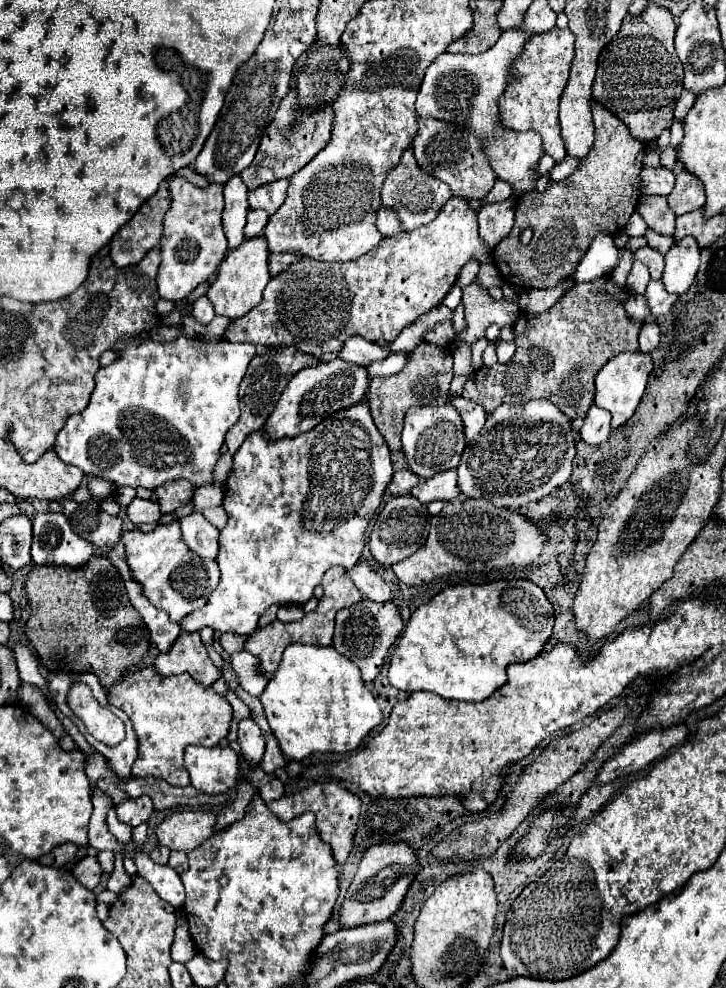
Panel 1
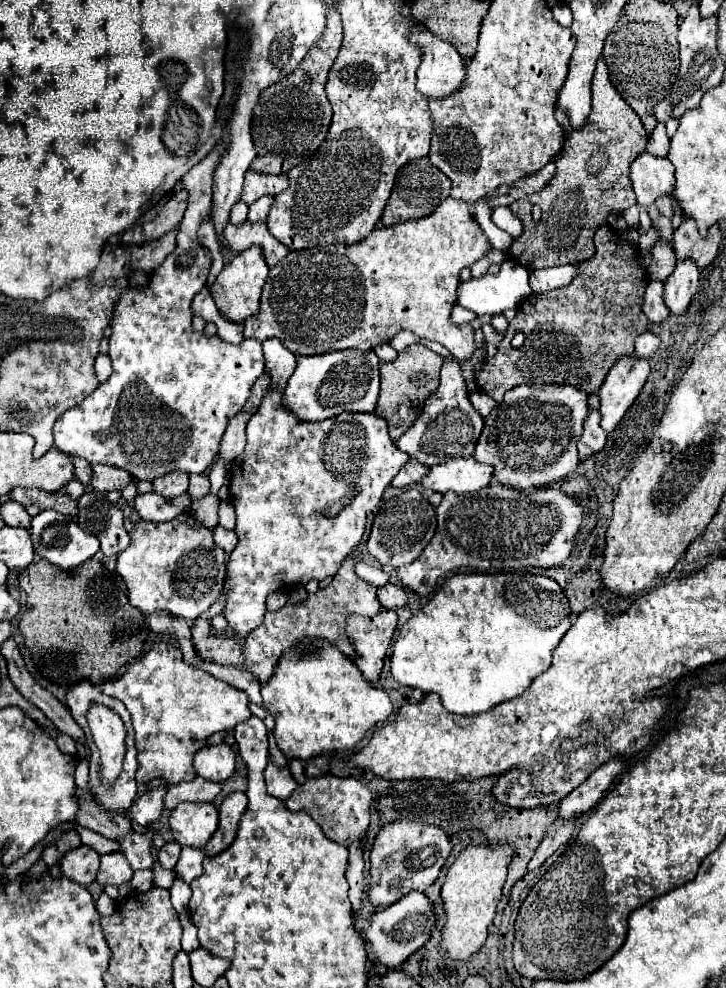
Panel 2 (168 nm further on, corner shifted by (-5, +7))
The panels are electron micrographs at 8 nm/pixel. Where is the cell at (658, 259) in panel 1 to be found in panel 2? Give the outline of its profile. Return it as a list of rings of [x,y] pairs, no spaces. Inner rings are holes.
[[[660,240],[652,248],[652,264],[648,266],[648,276],[652,280],[666,282],[668,276],[674,272],[674,264],[676,264],[676,256],[674,256],[672,246],[668,242]]]

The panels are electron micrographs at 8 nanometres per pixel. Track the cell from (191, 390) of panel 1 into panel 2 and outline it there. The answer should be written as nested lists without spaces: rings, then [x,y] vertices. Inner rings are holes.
[[[214,150],[210,152],[210,156],[206,156],[200,164],[196,164],[184,178],[182,178],[182,184],[184,188],[190,192],[190,198],[188,198],[188,208],[186,208],[186,214],[184,214],[184,220],[180,222],[180,230],[178,230],[178,246],[176,250],[150,274],[150,280],[148,280],[148,288],[144,292],[136,292],[136,288],[128,288],[126,294],[122,294],[122,298],[118,300],[118,306],[114,308],[114,316],[112,316],[112,336],[110,336],[110,360],[112,360],[112,376],[108,378],[108,382],[100,384],[96,388],[94,394],[90,394],[86,400],[82,400],[82,404],[78,404],[76,408],[70,408],[68,412],[64,412],[56,424],[54,424],[54,446],[70,456],[80,456],[92,464],[108,464],[108,466],[116,466],[116,468],[122,468],[126,472],[130,472],[134,478],[138,480],[154,480],[158,476],[164,476],[172,470],[182,470],[182,472],[188,472],[188,474],[202,474],[214,460],[214,456],[218,454],[218,446],[220,446],[220,438],[228,426],[228,420],[234,418],[240,408],[246,404],[248,396],[250,396],[250,388],[252,384],[256,382],[256,378],[264,372],[264,354],[262,354],[262,344],[252,340],[252,338],[246,338],[242,344],[234,346],[234,344],[228,344],[224,342],[222,338],[218,336],[212,336],[212,338],[206,338],[204,334],[200,332],[194,332],[192,330],[192,312],[190,312],[190,300],[206,286],[206,280],[208,280],[208,272],[210,272],[210,266],[212,266],[212,256],[206,248],[202,248],[198,244],[198,236],[196,236],[196,230],[202,222],[204,216],[208,216],[210,208],[212,208],[212,174],[216,170],[220,162],[220,154]]]

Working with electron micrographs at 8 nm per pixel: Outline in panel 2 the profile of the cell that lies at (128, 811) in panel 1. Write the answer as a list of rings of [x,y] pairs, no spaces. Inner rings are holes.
[[[166,786],[160,788],[152,788],[146,790],[128,810],[128,816],[138,822],[140,826],[150,826],[152,822],[156,822],[164,810],[164,794],[168,792]]]

